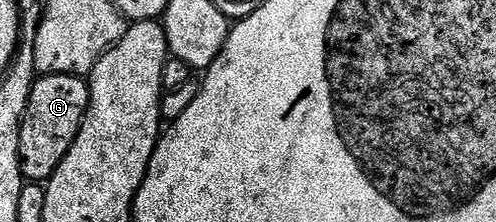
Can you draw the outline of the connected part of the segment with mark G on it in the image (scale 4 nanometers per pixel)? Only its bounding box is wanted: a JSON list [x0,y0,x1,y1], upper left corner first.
[19,73,89,182]

